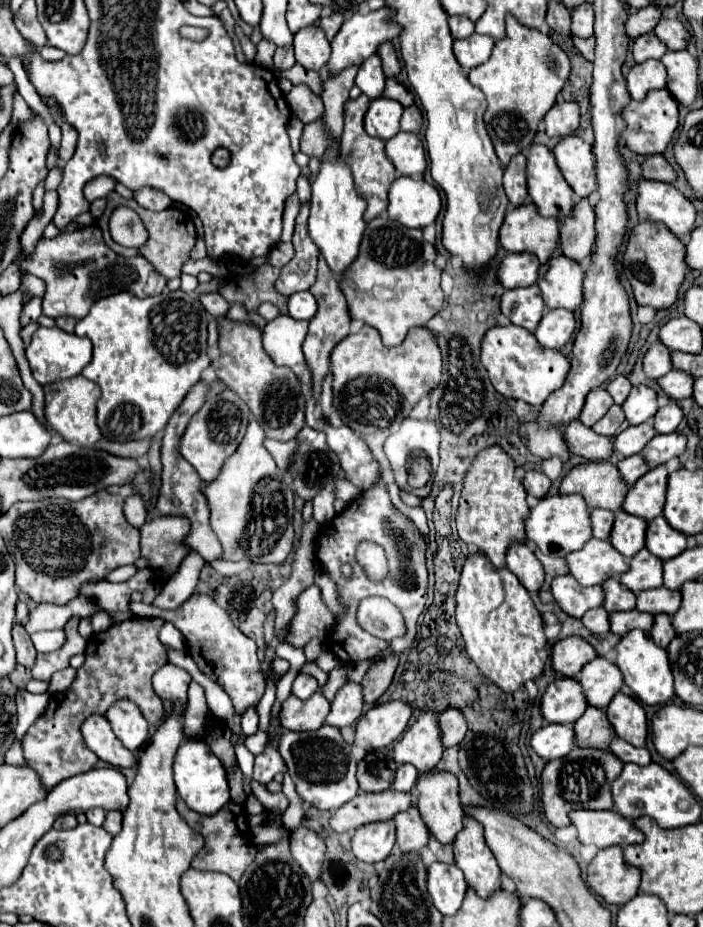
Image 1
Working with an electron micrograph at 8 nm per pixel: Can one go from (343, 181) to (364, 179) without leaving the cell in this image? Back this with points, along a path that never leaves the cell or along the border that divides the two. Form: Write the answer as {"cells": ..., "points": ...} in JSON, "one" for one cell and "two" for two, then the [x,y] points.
{"cells":"two","points":[[339,154],[351,169],[355,190],[361,195],[363,200],[366,200],[367,207],[363,218],[367,223]]}

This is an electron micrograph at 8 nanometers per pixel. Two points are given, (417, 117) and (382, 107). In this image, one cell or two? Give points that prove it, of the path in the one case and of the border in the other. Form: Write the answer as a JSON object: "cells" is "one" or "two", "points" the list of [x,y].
{"cells":"two","points":[[400,131],[400,121],[401,116],[404,112],[404,108]]}

